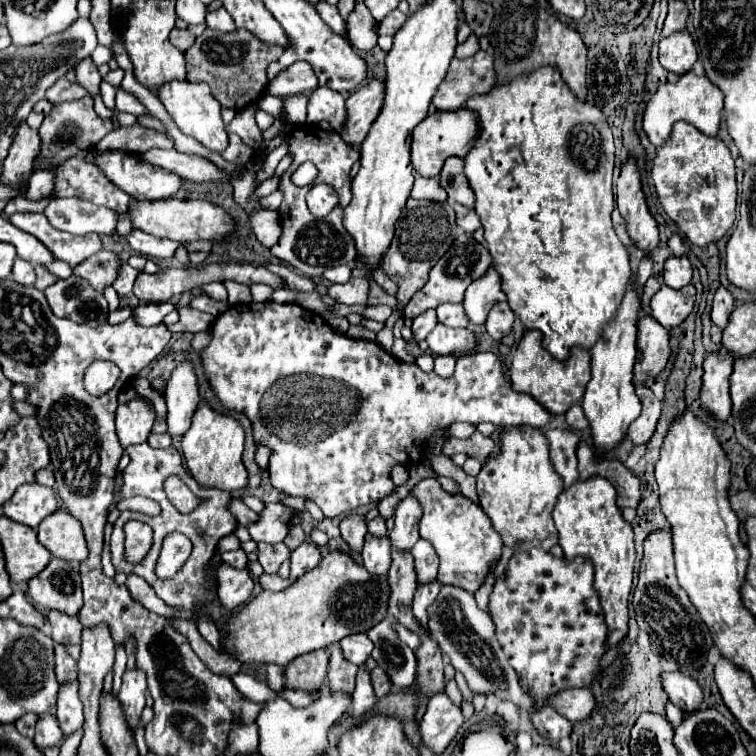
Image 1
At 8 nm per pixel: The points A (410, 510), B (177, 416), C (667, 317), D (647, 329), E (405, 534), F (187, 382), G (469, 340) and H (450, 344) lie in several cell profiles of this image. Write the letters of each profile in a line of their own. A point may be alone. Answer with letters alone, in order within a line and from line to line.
A E
B F
C
D
G H

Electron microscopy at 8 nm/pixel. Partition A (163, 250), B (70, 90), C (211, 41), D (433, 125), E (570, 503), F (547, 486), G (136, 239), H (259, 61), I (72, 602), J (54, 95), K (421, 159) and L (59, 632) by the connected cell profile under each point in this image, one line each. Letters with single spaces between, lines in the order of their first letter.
A G
B J
C H
D K
E
F
I
L

